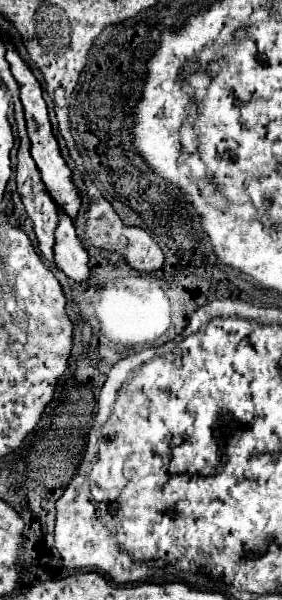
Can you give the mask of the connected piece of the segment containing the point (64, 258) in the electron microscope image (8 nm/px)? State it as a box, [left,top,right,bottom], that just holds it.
[54,212,90,284]

